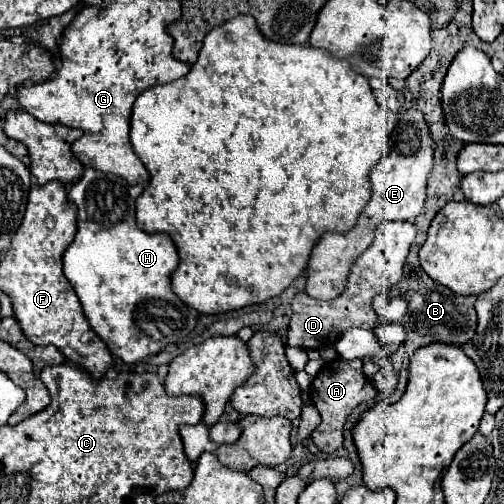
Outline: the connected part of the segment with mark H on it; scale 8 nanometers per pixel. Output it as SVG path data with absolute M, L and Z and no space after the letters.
M90 167L84 169L82 177L68 191L68 199L78 207L78 233L64 253L64 275L82 303L90 327L124 363L138 363L148 355L160 353L166 345L184 339L196 325L196 313L170 287L170 277L180 263L172 239L164 233L150 235L136 227L134 203L140 193L140 185L132 187L114 173L102 173Z

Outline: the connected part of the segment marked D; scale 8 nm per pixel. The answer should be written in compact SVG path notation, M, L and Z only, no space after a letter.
M384 221L376 227L374 243L354 261L346 289L336 299L322 301L322 299L312 299L306 293L296 294L291 304L292 317L290 317L288 345L302 349L324 349L324 347L332 347L348 327L374 329L376 311L372 307L372 301L376 295L392 289L402 279L404 261L414 237L416 237L416 227L410 221Z

